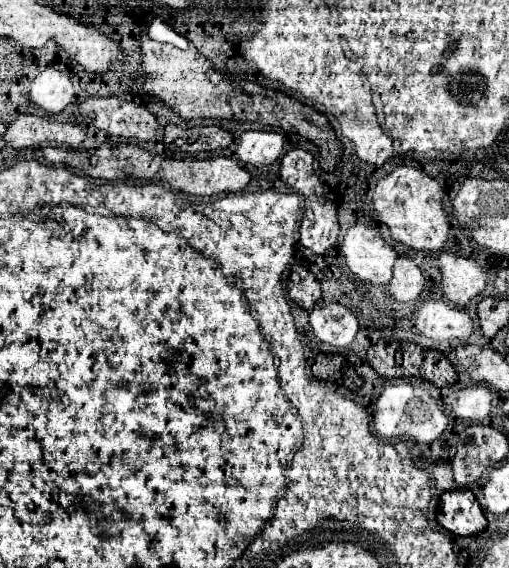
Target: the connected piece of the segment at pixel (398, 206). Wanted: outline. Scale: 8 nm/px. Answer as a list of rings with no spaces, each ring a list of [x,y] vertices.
[[[403,165],[383,177],[375,187],[373,203],[379,221],[389,227],[391,237],[411,249],[439,251],[449,237],[451,221],[443,207],[443,189],[433,177],[415,167]]]

